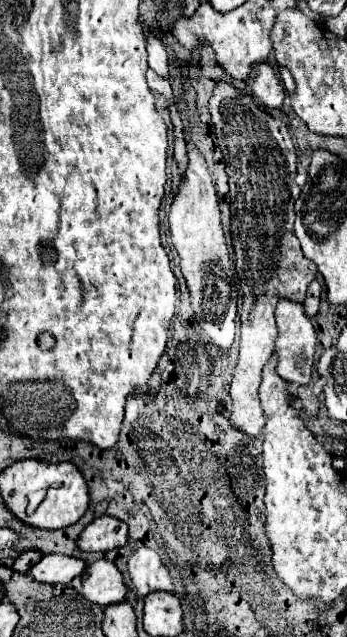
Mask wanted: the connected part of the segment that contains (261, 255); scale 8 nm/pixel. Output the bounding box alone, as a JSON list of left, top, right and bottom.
[208,78,316,436]

